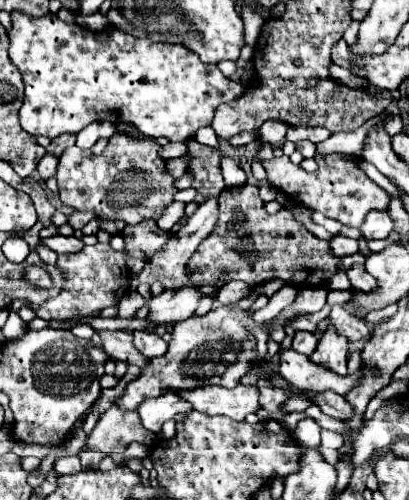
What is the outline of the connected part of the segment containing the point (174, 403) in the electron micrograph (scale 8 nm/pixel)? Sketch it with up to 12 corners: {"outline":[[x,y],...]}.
{"outline":[[176,392],[144,400],[138,406],[142,426],[160,434],[162,424],[176,414],[186,414]]}

